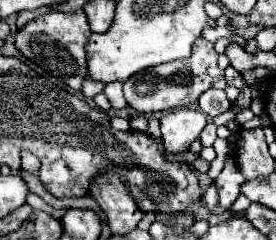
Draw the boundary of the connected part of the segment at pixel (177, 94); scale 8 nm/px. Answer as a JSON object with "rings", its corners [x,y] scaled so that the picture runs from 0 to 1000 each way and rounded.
{"rings":[[[725,154],[717,179],[703,179],[696,238],[688,246],[645,246],[587,271],[558,271],[543,288],[522,288],[493,313],[478,313],[449,346],[449,404],[478,454],[500,471],[558,471],[558,463],[609,463],[638,446],[674,446],[717,421],[717,404],[754,371],[812,371],[819,329],[812,296],[790,279],[790,221],[775,188]]]}

